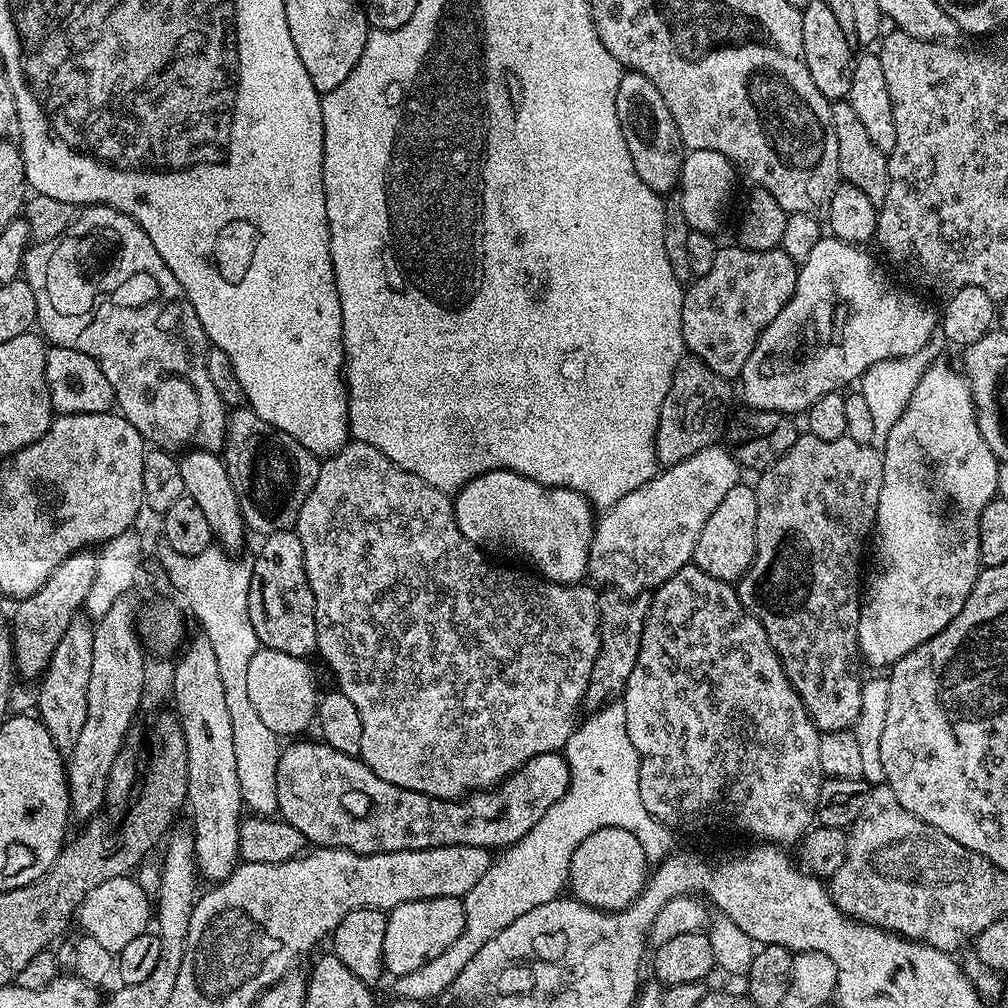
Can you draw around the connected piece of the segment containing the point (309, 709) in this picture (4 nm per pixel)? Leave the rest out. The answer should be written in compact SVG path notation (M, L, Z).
M263 646L257 650L250 662L250 667L248 667L248 693L250 693L252 699L254 711L258 713L258 718L262 718L262 723L265 726L270 726L270 730L277 738L285 738L284 736L296 738L307 733L304 731L308 727L313 727L316 718L318 691L316 692L316 680L312 677L312 668L308 663L309 661L303 656L282 654L282 650Z

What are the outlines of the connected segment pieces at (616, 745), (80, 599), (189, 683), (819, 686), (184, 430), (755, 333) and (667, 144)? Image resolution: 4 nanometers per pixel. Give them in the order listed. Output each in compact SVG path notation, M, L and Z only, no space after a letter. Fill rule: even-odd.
M617 698L608 701L603 708L597 709L589 716L592 717L585 724L583 721L577 727L562 749L563 758L568 763L570 770L570 786L566 790L566 794L562 794L562 798L558 798L558 802L554 802L554 806L550 806L550 810L546 810L546 814L542 814L542 818L538 818L536 825L521 840L514 842L509 848L503 849L507 856L512 856L512 858L506 858L508 864L522 862L520 872L524 872L524 874L518 874L518 876L524 876L524 878L528 876L528 892L532 892L530 894L532 898L528 898L530 902L526 906L516 906L516 904L520 904L522 898L508 894L508 898L506 898L508 902L504 908L494 908L492 914L486 916L486 922L476 922L478 926L472 928L472 940L468 940L468 948L446 946L446 950L442 950L442 954L438 954L438 958L430 958L430 962L426 962L426 966L418 966L418 970L410 970L410 974L395 977L395 995L399 999L431 1002L435 996L440 996L443 992L447 993L454 980L458 978L458 974L462 973L466 962L470 962L470 958L474 958L474 954L478 954L478 950L482 950L482 946L486 946L486 942L490 942L490 938L494 938L494 934L506 930L506 926L510 926L510 922L514 922L514 918L522 918L522 914L526 914L526 910L534 910L534 906L542 906L542 902L557 899L563 893L560 891L565 891L570 870L570 858L574 858L574 850L578 850L580 843L586 838L590 838L590 834L603 828L630 830L630 834L634 834L634 838L638 838L638 842L642 842L642 850L649 862L659 862L665 860L667 856L673 855L674 833L672 829L652 817L650 810L646 810L646 806L642 806L642 794L638 794L640 759L638 750L634 750L634 742L630 742L630 734L626 734L626 706L623 699Z
M95 551L76 552L34 594L19 601L15 605L16 613L11 613L10 627L12 630L12 658L14 672L17 677L25 676L33 682L39 681L50 666L50 658L54 658L54 649L62 642L62 634L66 634L66 626L81 615L87 605L96 575L100 573L101 561Z
M202 634L189 639L179 653L180 661L172 672L172 700L176 717L180 719L182 732L186 738L186 756L188 758L188 802L187 811L192 811L190 831L194 836L194 854L199 875L208 882L219 882L230 878L230 874L241 863L238 834L240 821L246 812L242 788L238 786L238 770L234 762L234 729L230 723L230 714L226 707L226 693L222 687L222 678L218 674L218 661L210 647L210 638Z
M807 434L797 435L794 446L778 458L768 468L759 473L760 481L754 484L756 490L756 501L758 502L758 534L756 535L756 553L754 562L740 577L735 585L738 598L742 606L753 616L762 622L762 630L766 630L766 638L770 638L770 646L780 655L782 666L786 670L786 678L792 684L792 689L802 698L802 702L814 726L821 732L847 732L853 727L859 717L862 707L861 688L862 680L856 677L852 669L852 659L857 659L858 645L858 622L860 621L860 606L862 603L862 572L860 576L860 559L864 556L864 543L869 543L874 532L876 523L876 511L878 510L878 494L882 494L882 466L883 455L872 444L859 444L850 439L826 442L822 438L814 438Z
M106 204L85 207L62 235L29 247L24 253L22 276L34 290L36 323L43 339L58 348L90 354L114 390L119 415L128 419L149 445L223 453L230 412L206 374L208 335L178 278L162 262L162 254L154 250L154 242L134 217Z
M739 246L733 248L717 247L714 266L701 276L695 277L687 285L682 302L682 338L685 349L697 356L714 374L725 378L739 377L746 358L750 358L750 350L758 342L758 338L778 318L778 314L790 302L796 285L798 265L779 248L770 250L746 250Z
M625 71L618 82L616 95L618 122L622 126L622 138L626 138L626 150L630 150L630 162L638 170L638 178L646 182L655 192L667 192L677 187L680 182L682 162L686 149L678 134L678 126L667 109L662 94L641 72Z

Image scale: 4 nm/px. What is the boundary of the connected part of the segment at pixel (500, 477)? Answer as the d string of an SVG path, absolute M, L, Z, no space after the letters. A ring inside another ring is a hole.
M497 470L487 472L481 476L475 476L474 479L468 481L466 487L460 489L454 496L454 507L456 510L456 521L458 522L458 530L462 530L462 534L472 544L477 546L485 546L489 544L492 548L505 548L512 556L517 556L520 560L525 560L528 564L533 564L535 571L539 573L543 579L551 580L554 584L579 584L588 576L588 555L590 554L590 546L592 545L592 532L594 529L594 509L585 496L578 494L569 488L551 488L545 484L534 482L530 478L526 478L517 472L505 472Z

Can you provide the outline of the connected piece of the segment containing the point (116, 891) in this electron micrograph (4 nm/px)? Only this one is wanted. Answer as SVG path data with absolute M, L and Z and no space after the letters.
M131 875L119 876L110 878L110 882L102 882L102 886L94 886L94 890L86 894L78 909L78 924L79 920L84 927L83 931L94 942L106 946L106 950L113 954L118 954L126 946L126 942L131 942L133 938L149 931L154 920L154 904L139 879Z

